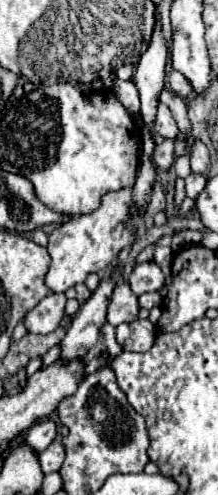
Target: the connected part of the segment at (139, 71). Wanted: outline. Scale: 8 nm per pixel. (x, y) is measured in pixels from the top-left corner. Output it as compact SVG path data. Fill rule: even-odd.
M157 22L151 44L147 52L141 56L141 62L135 68L133 82L139 90L141 98L141 116L143 116L143 128L153 128L153 116L159 102L159 92L165 86L165 44L161 38L161 26Z

